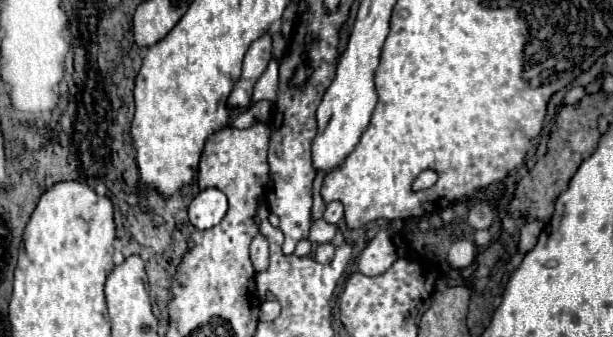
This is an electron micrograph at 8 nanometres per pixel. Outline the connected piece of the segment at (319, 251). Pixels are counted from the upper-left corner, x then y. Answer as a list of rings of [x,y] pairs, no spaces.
[[[322,243],[316,247],[316,261],[318,263],[330,263],[334,257],[334,245],[332,243]]]

